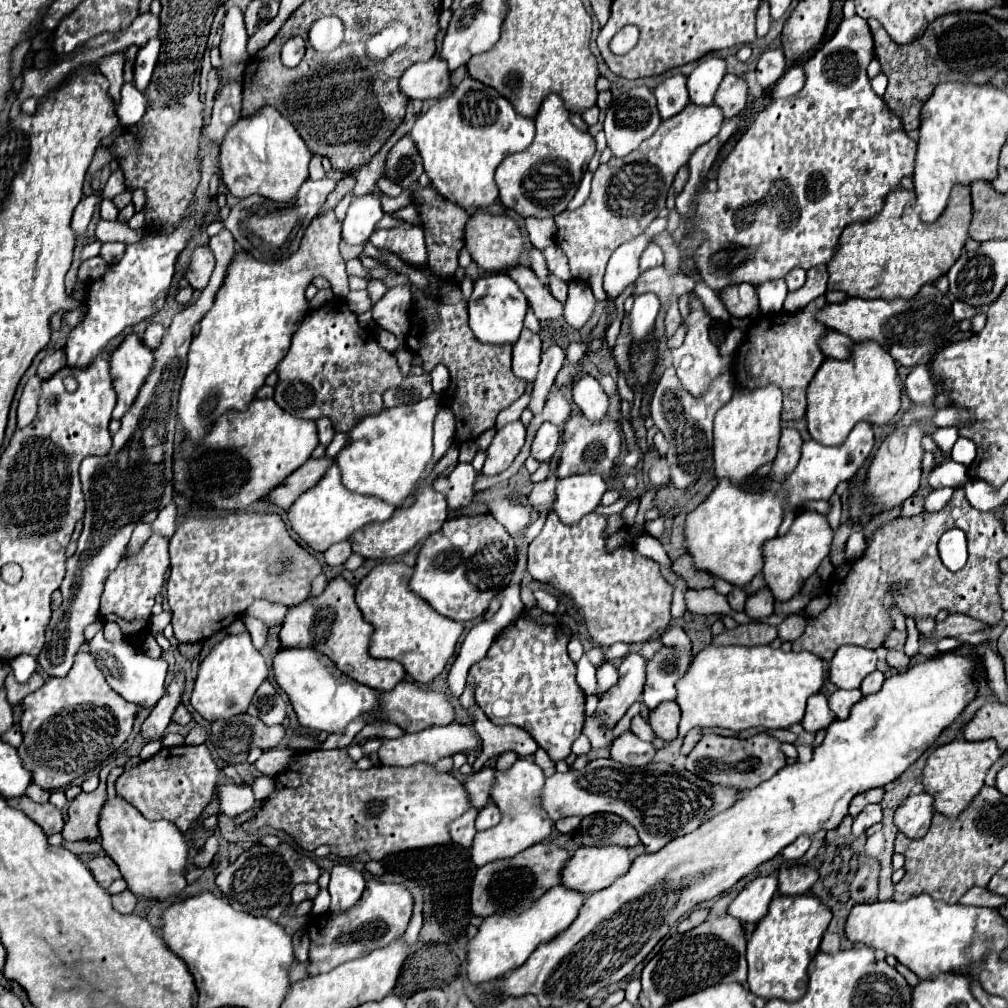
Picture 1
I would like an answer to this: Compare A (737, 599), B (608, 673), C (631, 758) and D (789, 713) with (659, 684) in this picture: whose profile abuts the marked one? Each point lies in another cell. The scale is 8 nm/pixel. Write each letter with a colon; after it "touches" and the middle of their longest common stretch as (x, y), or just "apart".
A: apart
B: apart
C: apart
D: touches (680, 678)

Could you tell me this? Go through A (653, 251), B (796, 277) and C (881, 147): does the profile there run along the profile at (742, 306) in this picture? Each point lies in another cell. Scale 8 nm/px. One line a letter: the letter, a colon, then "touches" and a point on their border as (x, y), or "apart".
A: apart
B: apart
C: touches (738, 285)

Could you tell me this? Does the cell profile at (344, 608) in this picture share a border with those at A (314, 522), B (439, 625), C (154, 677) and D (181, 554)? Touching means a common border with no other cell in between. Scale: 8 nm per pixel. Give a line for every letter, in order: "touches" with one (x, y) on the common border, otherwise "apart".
A: apart
B: touches (372, 635)
C: apart
D: touches (300, 603)

